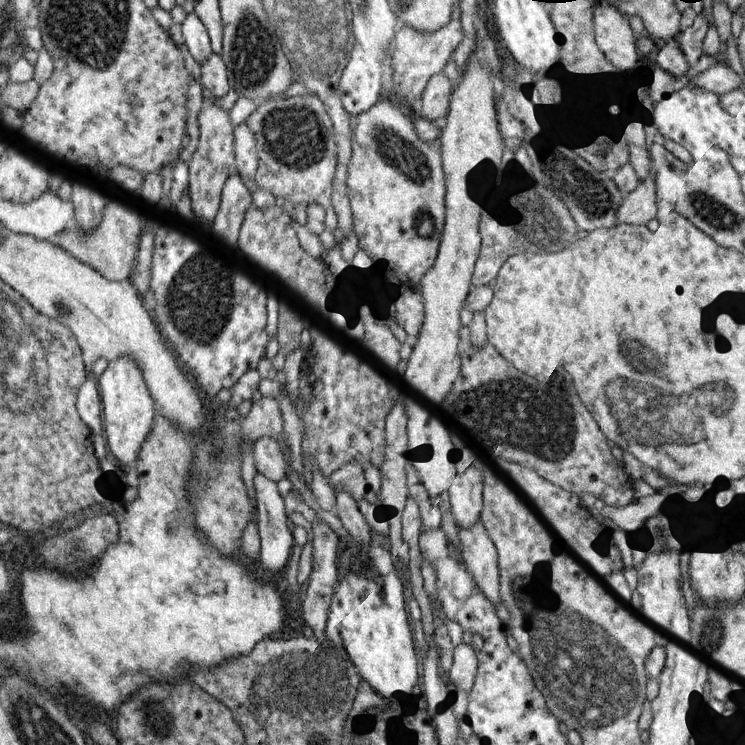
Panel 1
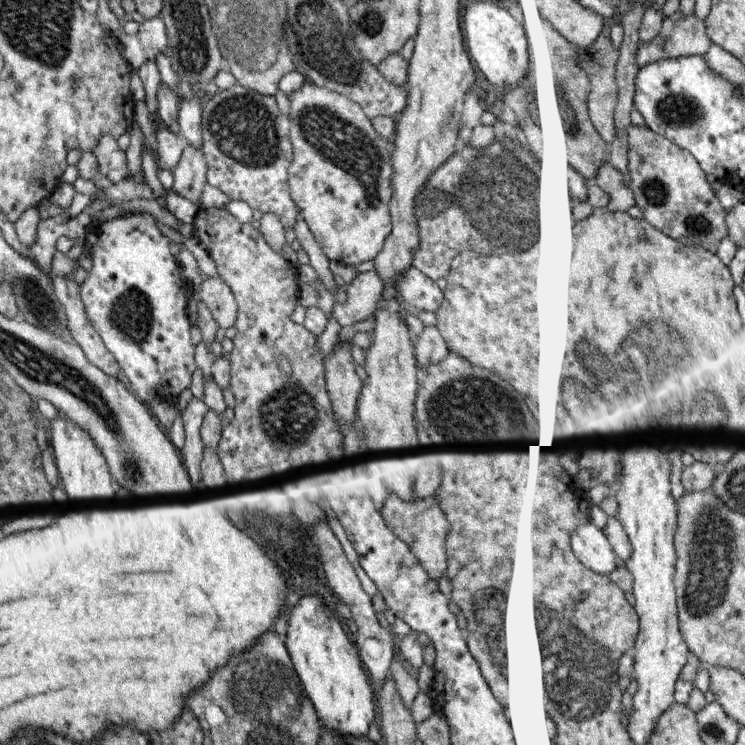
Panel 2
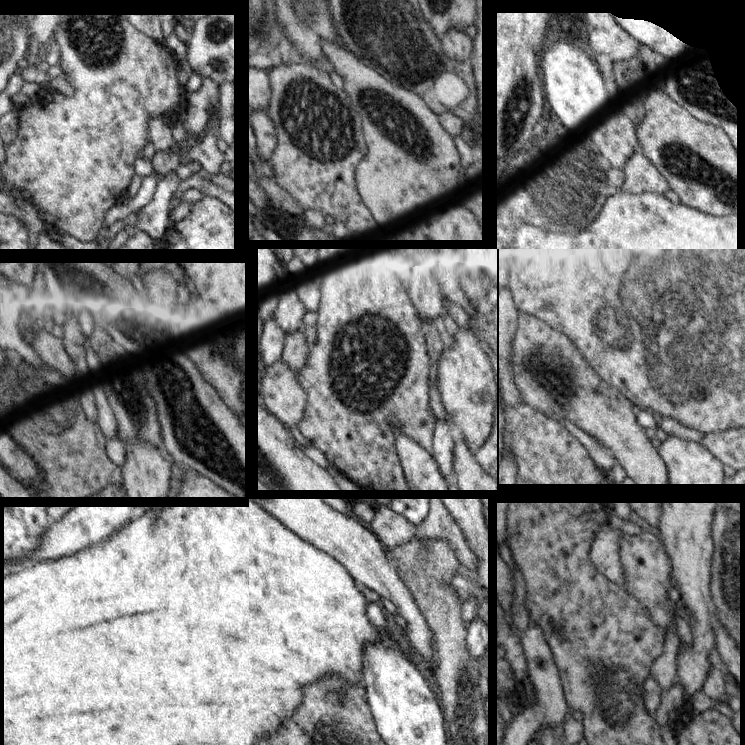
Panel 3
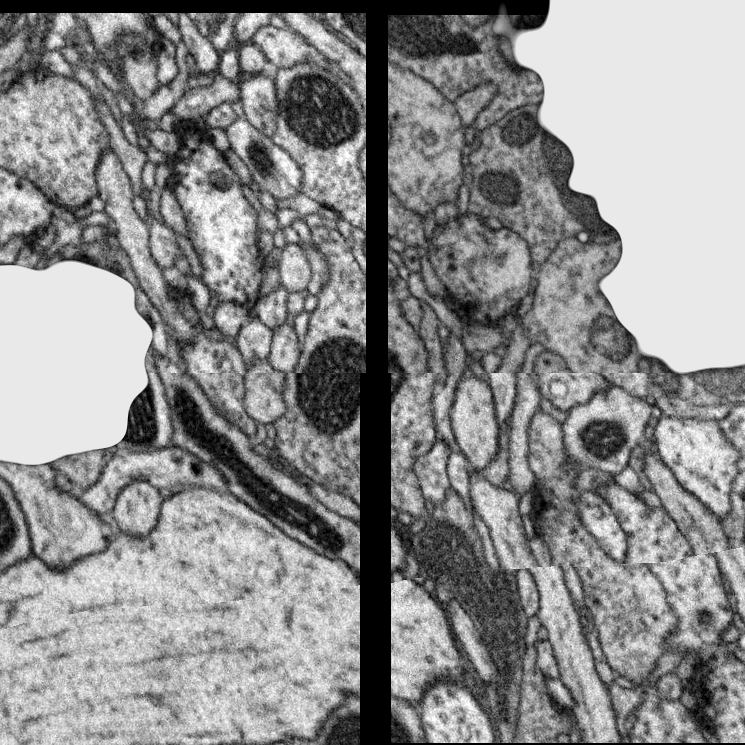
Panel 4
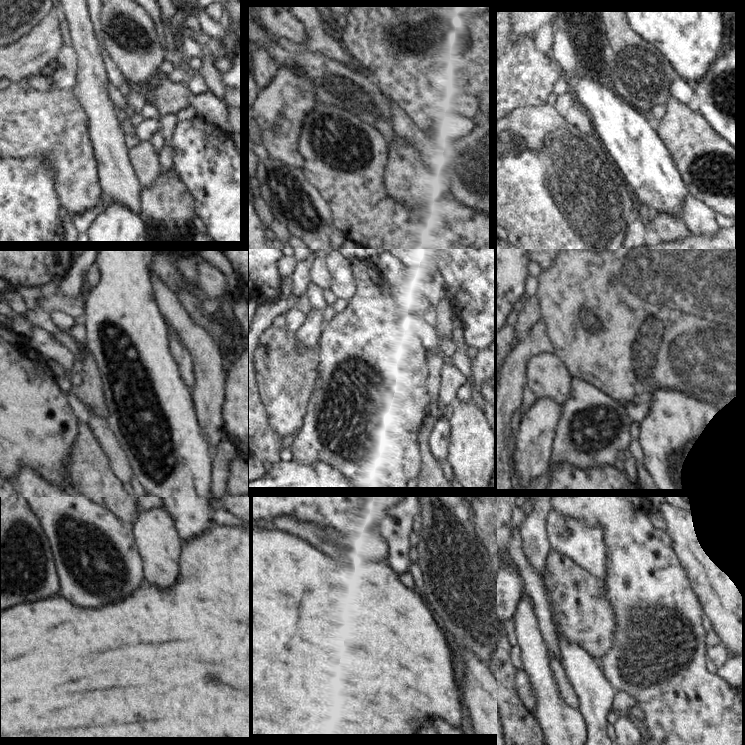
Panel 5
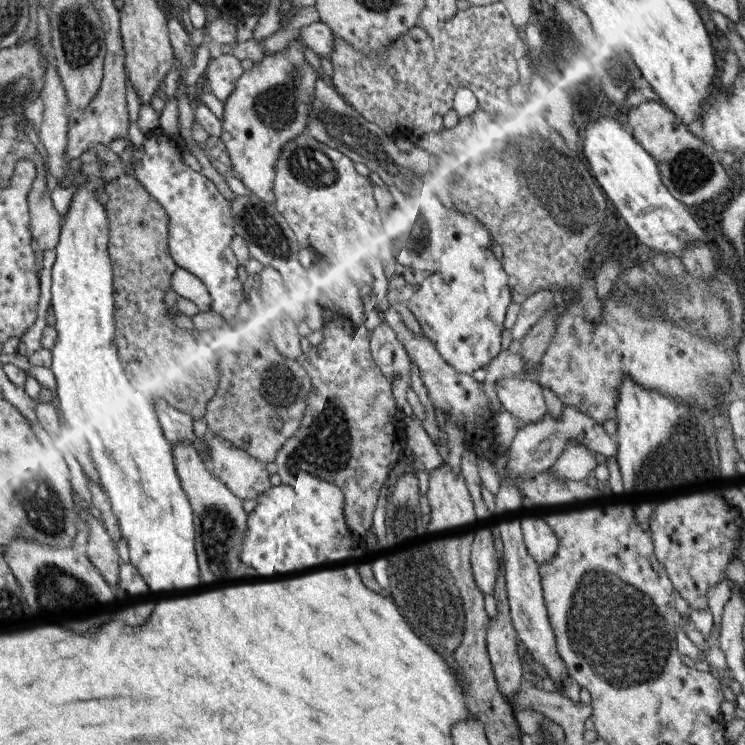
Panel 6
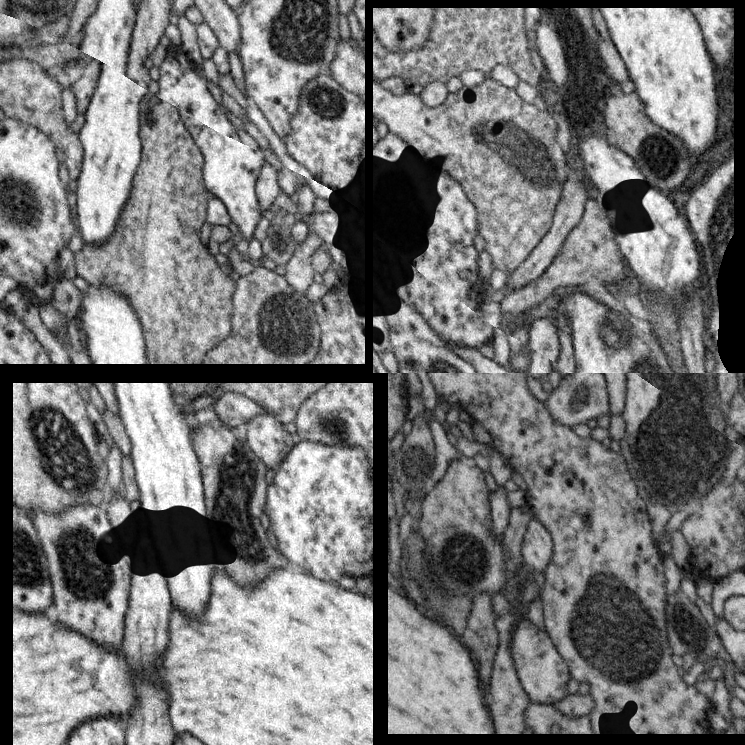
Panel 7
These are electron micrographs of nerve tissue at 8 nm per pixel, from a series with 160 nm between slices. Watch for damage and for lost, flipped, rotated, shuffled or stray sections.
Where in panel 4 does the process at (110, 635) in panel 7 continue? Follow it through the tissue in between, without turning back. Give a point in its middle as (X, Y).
(61, 529)

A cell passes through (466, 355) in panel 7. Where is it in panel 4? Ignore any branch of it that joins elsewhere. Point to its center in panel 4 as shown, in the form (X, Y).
(564, 381)

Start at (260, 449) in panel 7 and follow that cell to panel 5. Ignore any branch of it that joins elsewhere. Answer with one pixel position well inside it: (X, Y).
(243, 417)

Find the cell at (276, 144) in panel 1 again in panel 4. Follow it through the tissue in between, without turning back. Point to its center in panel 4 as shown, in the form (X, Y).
(321, 124)

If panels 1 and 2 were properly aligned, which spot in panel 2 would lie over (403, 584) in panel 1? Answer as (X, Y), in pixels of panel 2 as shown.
(343, 586)

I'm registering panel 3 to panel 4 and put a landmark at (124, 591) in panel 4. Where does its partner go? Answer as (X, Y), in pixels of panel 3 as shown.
(149, 609)

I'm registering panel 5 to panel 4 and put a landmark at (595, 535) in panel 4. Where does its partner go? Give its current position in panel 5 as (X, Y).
(583, 549)

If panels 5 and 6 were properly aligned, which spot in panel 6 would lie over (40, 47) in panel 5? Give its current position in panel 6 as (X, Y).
(0, 81)

